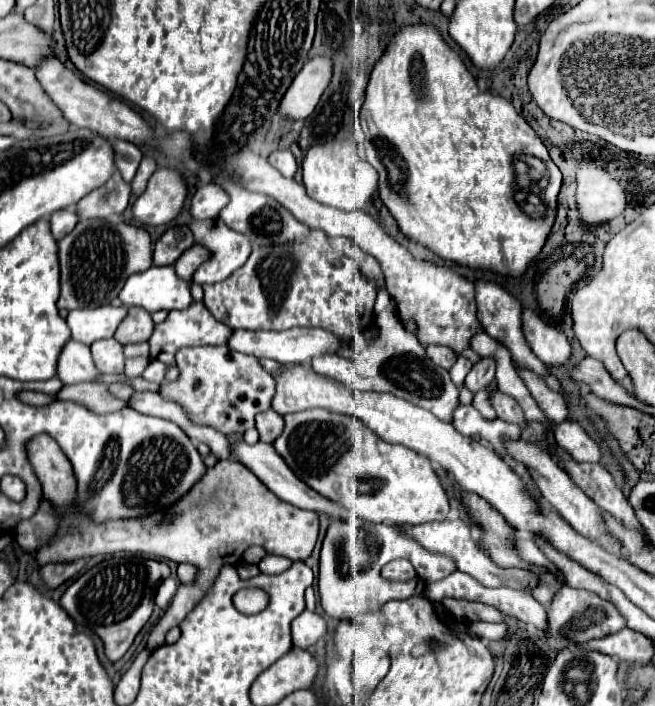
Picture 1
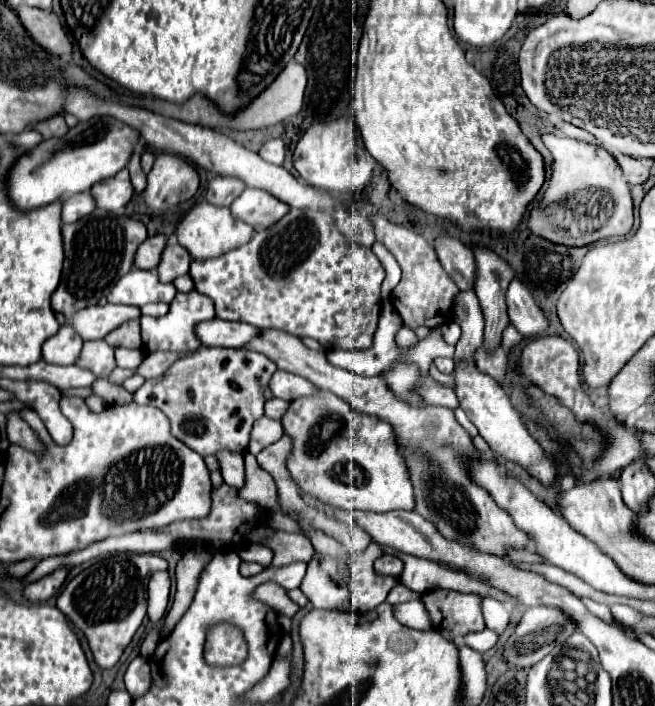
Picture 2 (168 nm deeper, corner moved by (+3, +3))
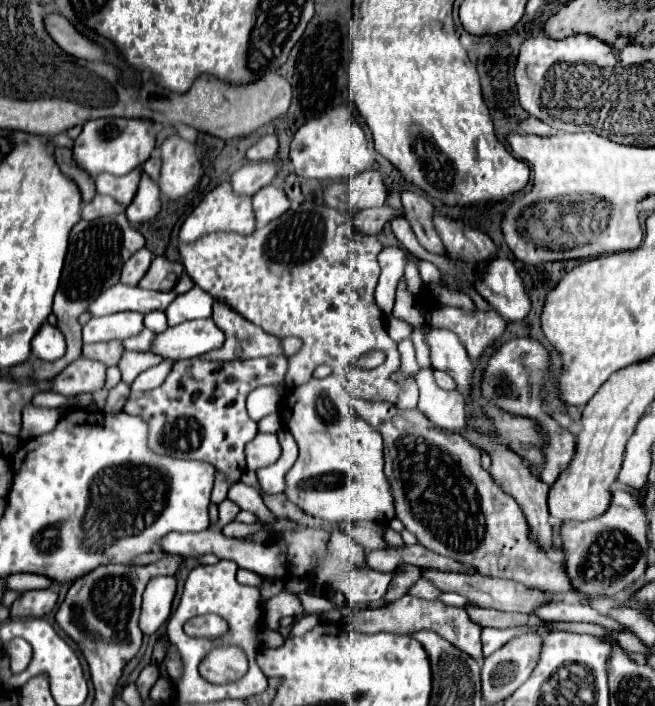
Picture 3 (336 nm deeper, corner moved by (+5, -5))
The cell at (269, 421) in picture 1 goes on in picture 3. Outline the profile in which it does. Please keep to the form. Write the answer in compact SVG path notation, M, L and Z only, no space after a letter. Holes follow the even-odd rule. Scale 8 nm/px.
M256 434L252 442L246 444L248 470L260 470L274 464L280 458L280 444L276 434Z

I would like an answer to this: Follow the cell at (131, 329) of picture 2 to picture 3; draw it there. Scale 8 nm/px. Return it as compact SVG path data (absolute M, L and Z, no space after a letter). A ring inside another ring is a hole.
M118 340L100 342L100 344L86 344L82 348L82 356L88 356L92 360L100 360L106 366L116 366L122 352L124 352L124 348L122 348L122 344Z

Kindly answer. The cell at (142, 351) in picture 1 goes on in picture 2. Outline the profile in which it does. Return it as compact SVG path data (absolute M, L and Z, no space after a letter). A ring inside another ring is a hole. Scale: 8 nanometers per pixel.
M118 348L116 350L116 364L120 368L136 370L142 364L142 360L144 360L144 356L142 356L142 352L138 348L136 350L128 350L128 348Z

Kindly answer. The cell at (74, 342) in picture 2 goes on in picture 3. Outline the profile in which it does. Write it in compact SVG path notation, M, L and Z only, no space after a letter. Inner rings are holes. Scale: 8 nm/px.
M44 324L40 332L32 338L32 354L36 354L42 360L58 360L66 352L66 340L62 332L50 324Z

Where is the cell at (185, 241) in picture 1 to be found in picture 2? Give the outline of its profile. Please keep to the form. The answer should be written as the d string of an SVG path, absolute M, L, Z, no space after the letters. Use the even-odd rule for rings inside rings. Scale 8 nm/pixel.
M156 234L156 236L146 238L136 252L134 266L142 268L142 270L154 270L160 264L160 258L162 258L162 252L164 252L166 244L168 244L166 234Z

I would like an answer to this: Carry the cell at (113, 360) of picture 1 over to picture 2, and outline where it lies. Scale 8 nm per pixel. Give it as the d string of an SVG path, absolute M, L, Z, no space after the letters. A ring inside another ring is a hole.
M106 340L84 342L78 366L94 372L96 376L108 376L116 368L114 348L110 344L106 344Z

